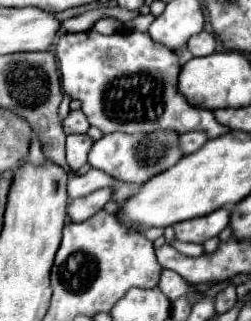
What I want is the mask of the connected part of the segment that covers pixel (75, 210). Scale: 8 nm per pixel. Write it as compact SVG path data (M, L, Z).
M102 188L102 190L96 190L94 194L88 194L86 198L78 198L74 202L70 202L68 204L70 220L72 222L84 222L84 220L92 218L112 198L112 192L114 192L114 188Z

